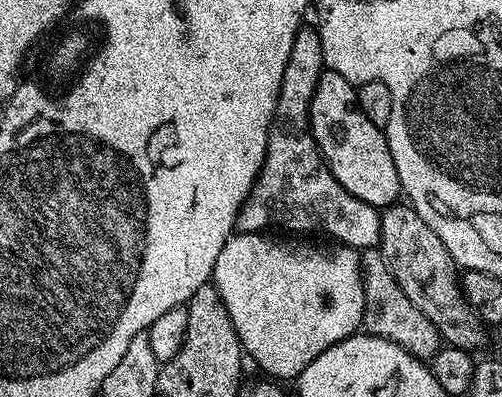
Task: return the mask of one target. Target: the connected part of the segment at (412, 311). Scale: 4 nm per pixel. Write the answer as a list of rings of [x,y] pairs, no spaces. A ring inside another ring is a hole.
[[[378,247],[366,249],[361,256],[363,262],[363,289],[365,290],[365,306],[363,307],[362,327],[370,335],[380,336],[397,346],[401,346],[418,360],[427,362],[439,353],[441,337],[437,326],[405,298],[405,290],[397,284],[397,278],[391,273],[391,267],[383,259]]]

